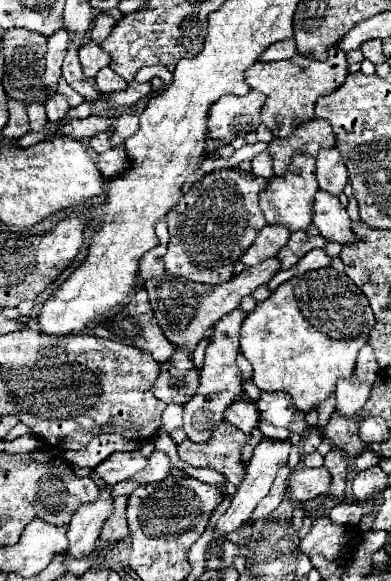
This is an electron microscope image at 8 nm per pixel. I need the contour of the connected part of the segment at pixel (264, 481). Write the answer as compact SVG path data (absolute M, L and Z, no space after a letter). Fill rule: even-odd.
M262 438L260 444L256 444L256 448L254 448L254 452L252 452L252 458L250 458L250 462L248 462L248 466L246 466L246 478L244 478L244 482L240 484L238 492L234 494L234 500L232 500L230 508L228 508L228 510L224 512L224 516L216 522L216 530L218 530L220 534L228 534L228 532L232 532L232 530L238 530L244 522L250 520L252 510L254 510L256 504L268 494L268 490L270 490L270 486L272 486L272 482L274 482L274 478L276 478L276 474L278 474L278 470L280 470L282 466L286 466L288 456L290 456L290 448L292 448L290 440L264 440L264 438Z

